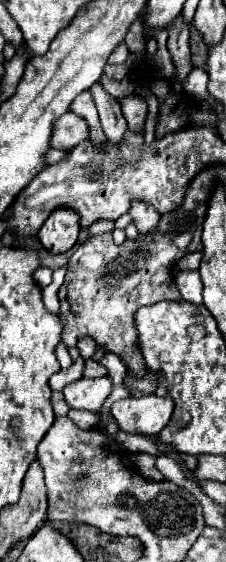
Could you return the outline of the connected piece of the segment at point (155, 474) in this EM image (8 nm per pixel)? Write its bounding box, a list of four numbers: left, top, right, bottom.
[138,454,164,480]

